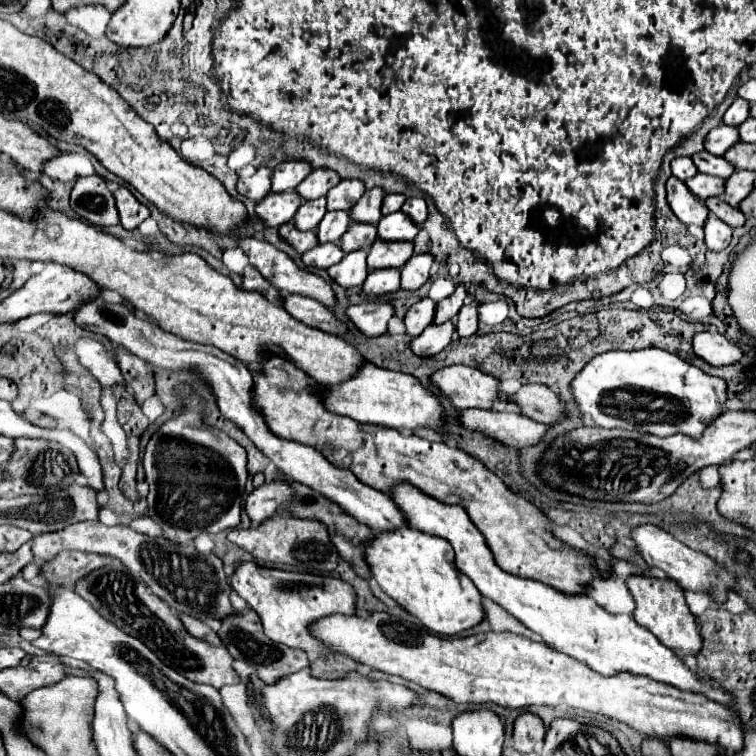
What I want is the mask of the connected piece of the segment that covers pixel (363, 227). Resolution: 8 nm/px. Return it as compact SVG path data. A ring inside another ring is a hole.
M352 223L340 239L340 249L352 253L356 249L368 249L376 241L376 227L368 223Z

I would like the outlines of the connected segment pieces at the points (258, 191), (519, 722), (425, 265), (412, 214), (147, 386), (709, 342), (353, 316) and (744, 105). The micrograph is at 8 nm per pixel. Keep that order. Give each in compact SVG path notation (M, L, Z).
M268 167L256 169L256 173L252 177L238 181L238 193L258 203L260 199L264 199L270 193L270 175L272 175L272 171Z
M522 713L514 721L514 749L518 753L532 753L536 745L544 739L544 733L546 727L536 715Z
M428 253L414 255L400 271L402 271L402 289L406 291L416 291L420 289L428 279L430 279L430 269L432 269L434 257Z
M416 197L416 199L406 199L404 207L402 207L402 213L406 213L412 223L416 225L422 225L428 217L428 209L426 209L426 201L422 197Z
M124 347L116 349L116 363L124 375L126 387L134 391L134 397L138 403L142 403L146 397L154 395L154 377L146 371L146 363L126 351Z
M704 331L704 333L696 333L692 339L692 349L694 353L704 359L710 365L730 365L736 363L742 357L742 351L738 345L730 343L724 335L720 333L712 333L712 331Z
M360 303L346 309L346 317L364 335L378 337L386 333L386 323L394 315L394 307L388 303Z
M736 97L734 99L734 103L728 107L728 111L724 113L724 123L726 125L732 125L732 127L738 127L740 123L744 123L746 119L748 119L748 113L750 111L750 105L748 105L748 101L744 101L744 99L740 99L740 97Z

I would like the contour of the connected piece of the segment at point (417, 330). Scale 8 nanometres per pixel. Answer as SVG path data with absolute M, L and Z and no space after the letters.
M420 299L414 303L408 313L404 315L404 325L406 325L406 335L418 337L434 319L434 307L436 303L432 299Z

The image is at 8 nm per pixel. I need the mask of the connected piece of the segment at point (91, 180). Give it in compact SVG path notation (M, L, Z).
M96 173L76 179L70 195L70 207L80 219L96 227L110 227L118 223L114 195L108 191L106 181Z

